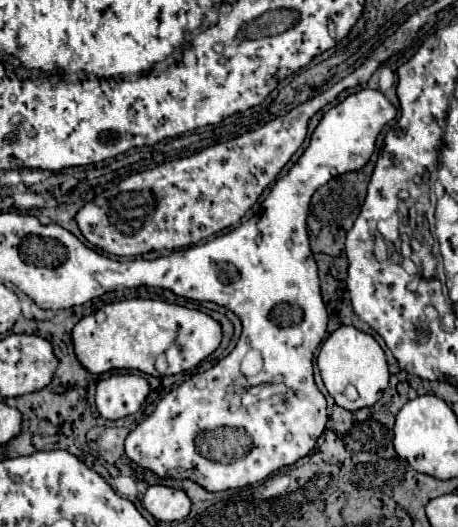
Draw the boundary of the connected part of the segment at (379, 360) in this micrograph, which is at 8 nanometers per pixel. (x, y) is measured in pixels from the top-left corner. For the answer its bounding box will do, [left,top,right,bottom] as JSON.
[317,325,389,411]

